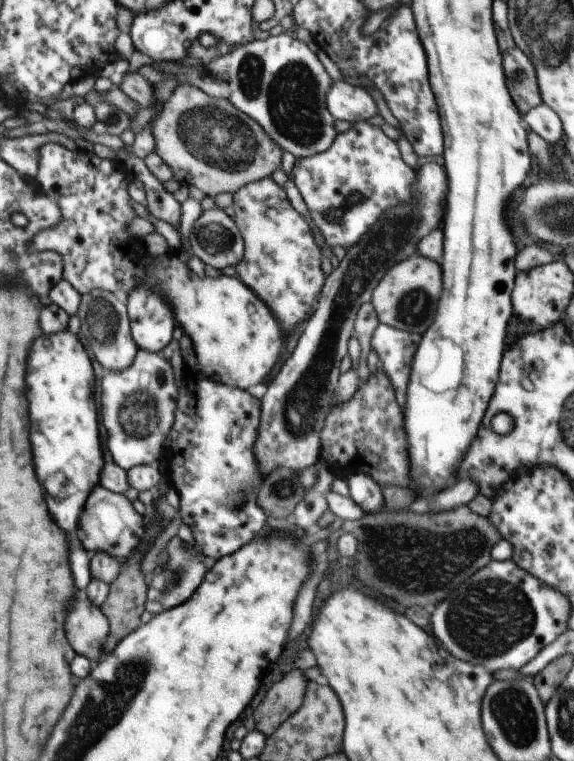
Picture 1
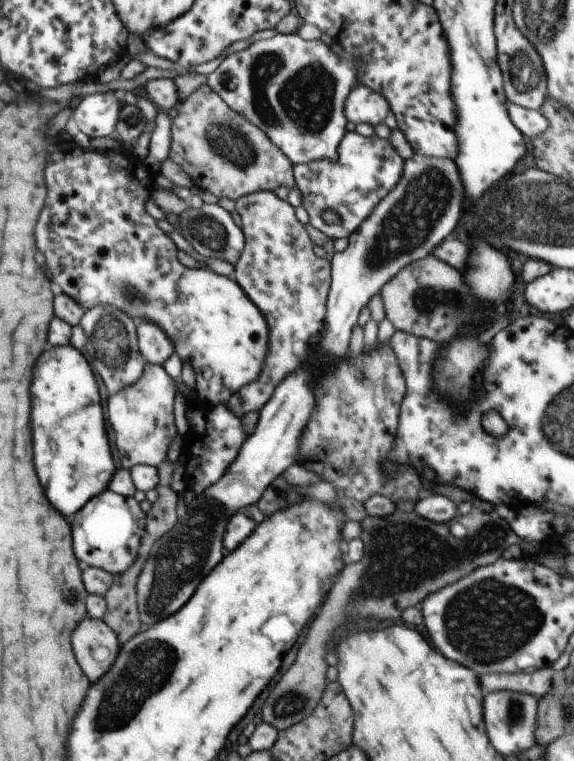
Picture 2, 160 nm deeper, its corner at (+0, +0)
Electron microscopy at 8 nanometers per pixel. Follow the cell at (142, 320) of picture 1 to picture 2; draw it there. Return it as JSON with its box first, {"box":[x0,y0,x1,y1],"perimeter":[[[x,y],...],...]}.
{"box":[137,323,174,366],"perimeter":[[[140,323],[137,327],[139,351],[147,363],[163,366],[164,362],[174,352],[174,342],[159,326],[148,323]]]}

